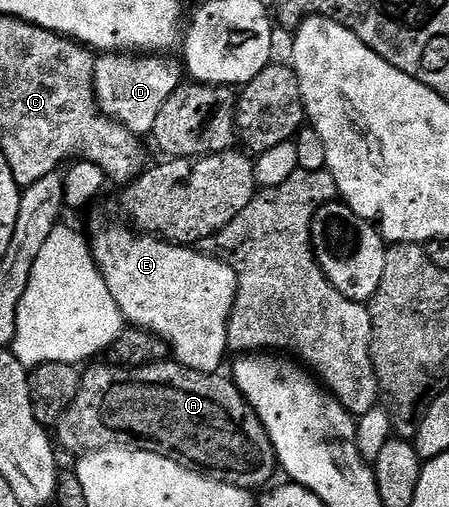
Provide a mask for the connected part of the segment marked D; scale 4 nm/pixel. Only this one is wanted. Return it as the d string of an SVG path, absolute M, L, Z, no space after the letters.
M104 54L94 66L96 104L101 113L117 120L136 136L149 135L158 122L158 113L166 106L166 98L182 83L182 64L179 59L167 60L164 54Z

